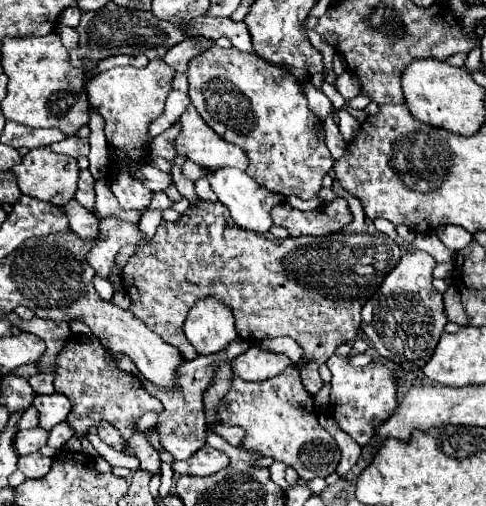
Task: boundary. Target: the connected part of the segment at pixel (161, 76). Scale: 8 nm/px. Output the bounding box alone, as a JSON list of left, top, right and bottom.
[87,59,173,211]

